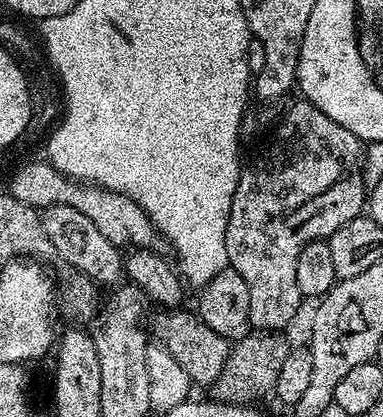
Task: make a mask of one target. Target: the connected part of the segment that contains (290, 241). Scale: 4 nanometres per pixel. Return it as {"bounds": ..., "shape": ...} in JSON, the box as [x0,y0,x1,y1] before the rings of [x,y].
{"bounds":[227,99,367,331],"shape":[[[297,99],[297,102],[286,111],[281,117],[281,122],[277,125],[277,134],[273,137],[273,142],[269,145],[269,150],[254,163],[253,166],[242,168],[241,178],[235,187],[235,195],[231,199],[231,211],[227,219],[227,259],[228,268],[239,271],[243,275],[243,283],[247,283],[249,294],[251,295],[251,315],[249,316],[250,326],[257,331],[285,331],[288,325],[292,323],[293,316],[301,309],[303,298],[299,291],[299,283],[295,283],[295,267],[299,263],[299,255],[303,247],[309,241],[318,239],[328,239],[343,223],[351,219],[362,216],[363,210],[367,205],[367,190],[365,188],[363,170],[363,142],[360,137],[355,136],[347,127],[339,127],[335,119],[327,119],[327,115],[319,107],[315,107],[309,101]]]}

